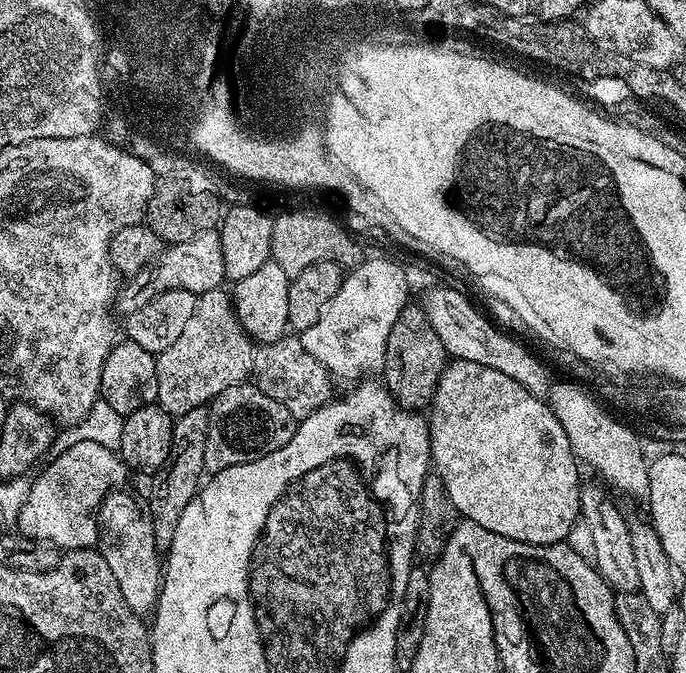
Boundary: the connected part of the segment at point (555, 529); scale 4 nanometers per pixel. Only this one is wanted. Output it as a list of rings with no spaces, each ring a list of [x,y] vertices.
[[[453,359],[445,363],[436,393],[432,395],[430,405],[430,419],[428,420],[428,433],[432,443],[432,463],[435,475],[442,478],[446,486],[446,494],[450,494],[450,502],[454,502],[457,513],[470,522],[478,522],[486,530],[494,530],[494,534],[502,534],[502,538],[514,538],[514,542],[527,544],[559,544],[567,541],[570,530],[581,519],[579,496],[582,487],[580,480],[581,465],[570,446],[570,438],[566,438],[566,430],[562,430],[562,422],[554,414],[551,403],[547,399],[530,394],[522,382],[514,382],[510,374],[502,374],[502,370],[493,370],[490,366],[482,366],[482,362],[466,362]]]

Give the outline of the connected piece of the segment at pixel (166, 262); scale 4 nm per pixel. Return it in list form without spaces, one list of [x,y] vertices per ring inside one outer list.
[[[219,231],[203,232],[198,238],[190,238],[190,242],[169,244],[161,251],[158,259],[143,268],[137,276],[131,277],[128,284],[119,289],[115,307],[127,314],[138,310],[138,306],[146,306],[150,298],[162,294],[166,290],[185,288],[194,293],[214,290],[225,283],[224,244],[220,241]]]

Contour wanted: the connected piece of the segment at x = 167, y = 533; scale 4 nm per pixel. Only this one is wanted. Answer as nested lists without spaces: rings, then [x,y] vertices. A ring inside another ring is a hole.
[[[207,407],[195,408],[175,417],[170,438],[170,454],[166,462],[154,473],[156,481],[146,495],[146,507],[154,522],[154,542],[157,553],[167,553],[174,542],[174,530],[178,530],[178,518],[182,518],[182,510],[202,487],[206,476],[204,455],[206,454],[206,434],[210,426]]]

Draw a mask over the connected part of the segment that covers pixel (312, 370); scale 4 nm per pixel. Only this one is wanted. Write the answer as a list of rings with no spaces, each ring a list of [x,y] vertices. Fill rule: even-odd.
[[[286,334],[278,342],[261,344],[253,351],[252,376],[262,394],[270,394],[274,402],[282,402],[282,406],[286,406],[286,410],[290,410],[290,414],[297,418],[314,414],[319,408],[330,403],[334,396],[332,373],[292,334]]]

